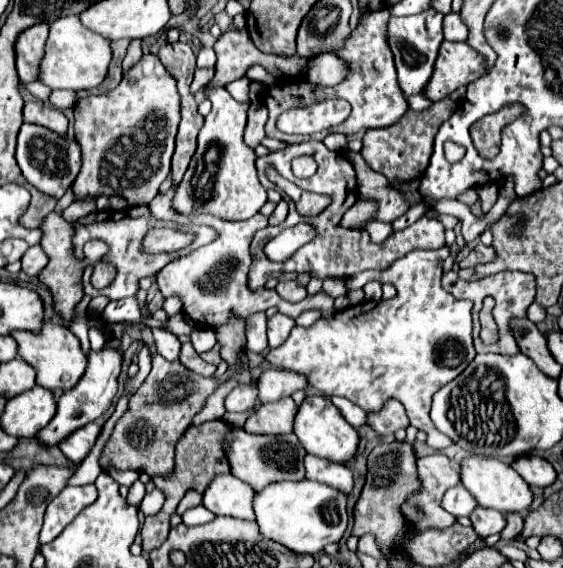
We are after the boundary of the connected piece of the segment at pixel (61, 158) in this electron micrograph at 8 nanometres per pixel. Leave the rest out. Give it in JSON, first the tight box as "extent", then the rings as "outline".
{"extent":[16,122,80,198],"outline":[[[24,122],[18,134],[18,146],[16,146],[16,162],[24,174],[24,178],[36,186],[38,190],[62,198],[62,194],[68,190],[68,186],[72,186],[72,182],[78,176],[80,170],[80,146],[72,140],[68,140],[66,136],[58,136],[56,132],[38,126],[38,124],[30,124]]]}

